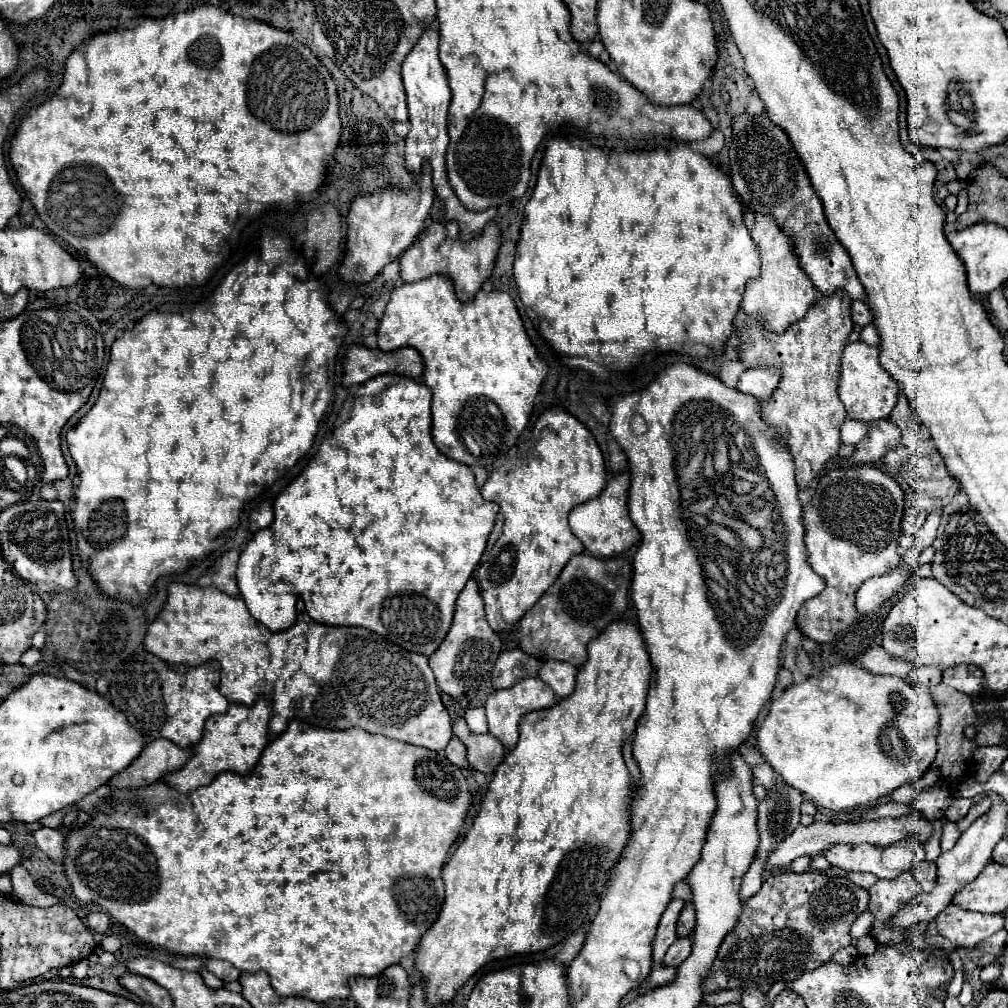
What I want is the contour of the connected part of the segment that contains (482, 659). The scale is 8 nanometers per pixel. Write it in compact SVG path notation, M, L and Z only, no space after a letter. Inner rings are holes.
M470 578L456 600L454 620L448 630L448 636L444 638L436 654L430 656L430 668L434 670L440 690L450 694L452 698L476 692L484 682L484 678L490 674L500 652L502 652L502 640L486 622L484 600L482 600L478 582Z

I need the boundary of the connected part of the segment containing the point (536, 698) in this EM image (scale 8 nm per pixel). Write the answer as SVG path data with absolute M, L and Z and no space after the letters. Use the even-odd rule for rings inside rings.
M524 678L520 682L516 682L510 688L504 690L496 690L488 696L484 708L486 708L486 718L488 718L488 728L490 734L496 736L506 750L512 750L518 742L518 720L532 710L540 710L540 708L548 708L556 702L556 694L552 692L552 688L542 682L540 678Z

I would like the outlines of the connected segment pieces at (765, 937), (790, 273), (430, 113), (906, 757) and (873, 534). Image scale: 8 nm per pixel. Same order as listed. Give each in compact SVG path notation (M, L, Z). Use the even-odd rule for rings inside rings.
M810 870L804 874L782 872L768 876L762 888L742 904L742 914L730 934L722 940L712 968L702 980L706 994L720 990L738 990L732 986L772 986L774 982L792 982L804 972L812 972L830 962L834 952L850 944L850 928L854 920L868 910L868 892L844 876L826 876Z
M772 216L754 218L752 238L758 242L762 266L760 266L760 276L750 278L746 284L742 310L750 318L764 324L764 328L782 332L792 322L804 318L808 306L812 302L816 302L816 298L820 294L812 286L812 280L808 278L808 274L804 274L802 266L800 266L800 260L798 260L796 248L794 248L794 238L790 234L786 234Z
M426 28L422 32L418 44L412 48L412 52L406 56L402 64L402 78L406 86L408 114L410 114L410 124L412 124L406 136L408 170L412 170L414 174L420 174L422 162L424 160L430 162L434 190L444 200L446 218L460 224L460 232L464 234L464 238L472 238L472 234L480 234L482 228L496 216L496 208L488 208L484 212L470 212L458 202L454 190L448 184L444 156L446 156L446 146L448 146L448 108L452 102L452 90L448 86L446 70L438 58L438 30L436 28Z
M838 664L838 666L832 666L826 672L822 672L822 676L818 676L818 678L808 678L802 684L792 684L790 688L786 688L782 692L780 698L770 702L770 710L768 710L766 718L762 720L758 732L756 732L756 750L774 768L774 772L782 776L782 780L788 786L794 786L796 790L800 790L816 806L822 806L822 808L828 808L828 810L834 810L834 812L854 810L854 808L868 806L868 804L876 802L878 798L890 794L898 786L904 786L904 784L910 784L910 782L918 780L930 768L930 764L936 756L936 722L938 722L938 714L936 714L936 708L932 706L932 698L930 698L928 690L918 690L912 684L908 684L906 680L900 680L900 678L874 676L874 674L870 674L870 672L866 672L858 666Z
M874 466L836 468L818 480L812 500L804 506L804 522L806 522L804 542L808 546L810 566L814 568L816 574L820 574L826 580L826 588L816 598L804 602L804 606L798 612L796 626L804 636L808 636L814 642L832 642L838 632L846 630L850 624L858 620L860 614L854 608L854 594L860 588L860 584L868 578L890 574L900 564L896 546L904 508L906 504L900 486L888 474L884 474Z

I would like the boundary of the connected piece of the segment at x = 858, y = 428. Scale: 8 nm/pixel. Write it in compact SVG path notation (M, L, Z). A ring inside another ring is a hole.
M850 418L840 426L840 434L842 434L842 440L846 444L860 442L860 438L864 438L866 430L868 430L868 424L866 422L854 422Z

